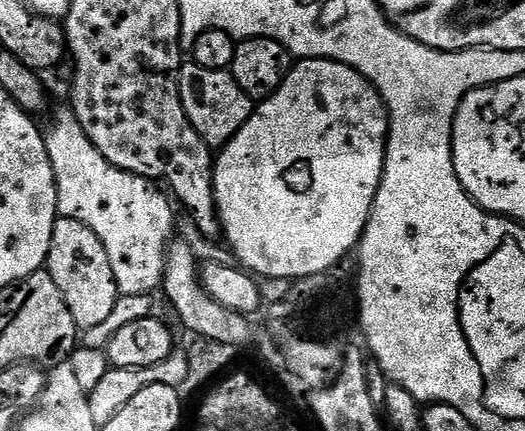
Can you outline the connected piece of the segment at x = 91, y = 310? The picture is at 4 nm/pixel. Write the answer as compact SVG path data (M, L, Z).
M58 217L49 235L51 248L45 257L44 268L48 270L51 280L55 280L78 331L99 329L116 312L119 301L115 272L111 268L107 248L103 248L103 240L99 240L99 236L95 236L87 224L62 217Z

